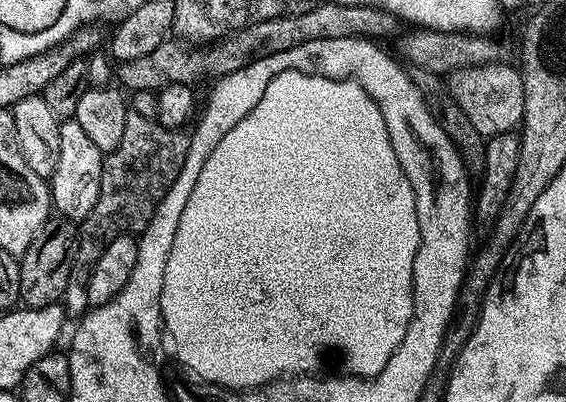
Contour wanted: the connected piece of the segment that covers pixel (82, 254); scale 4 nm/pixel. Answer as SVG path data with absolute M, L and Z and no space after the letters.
M129 112L126 116L122 144L110 151L104 160L98 204L94 204L94 212L90 212L90 216L78 226L75 265L62 299L62 305L69 315L80 316L89 309L86 272L92 269L98 256L102 256L106 243L120 234L138 236L146 224L150 224L154 208L158 208L162 196L166 196L186 160L189 135L184 132L180 128L164 126L155 117L135 112Z

